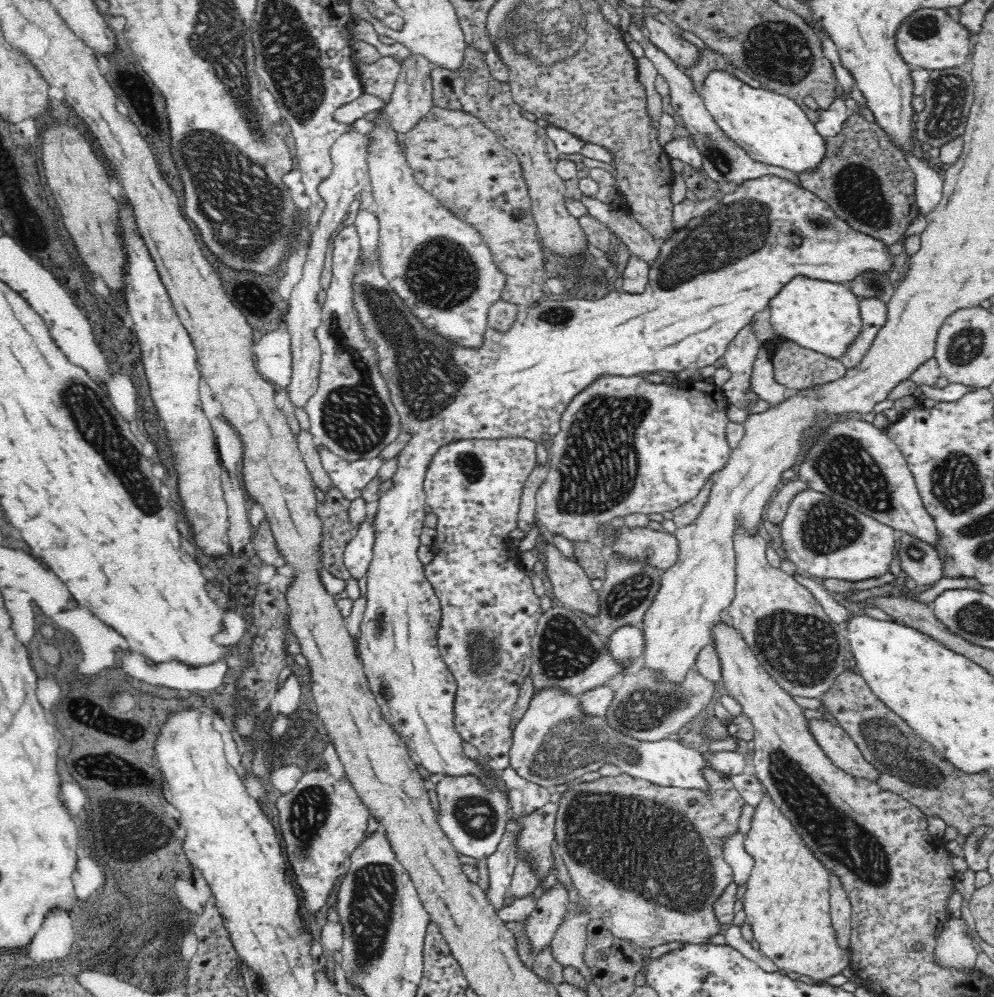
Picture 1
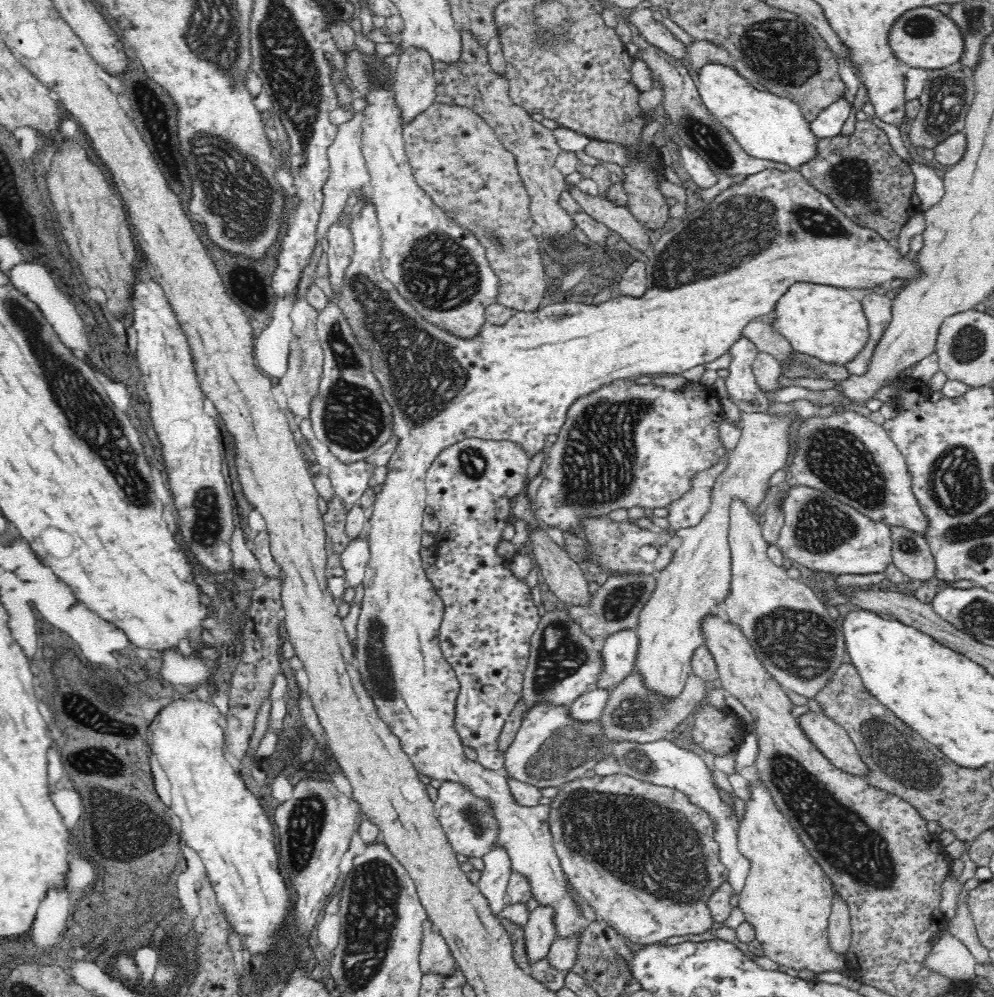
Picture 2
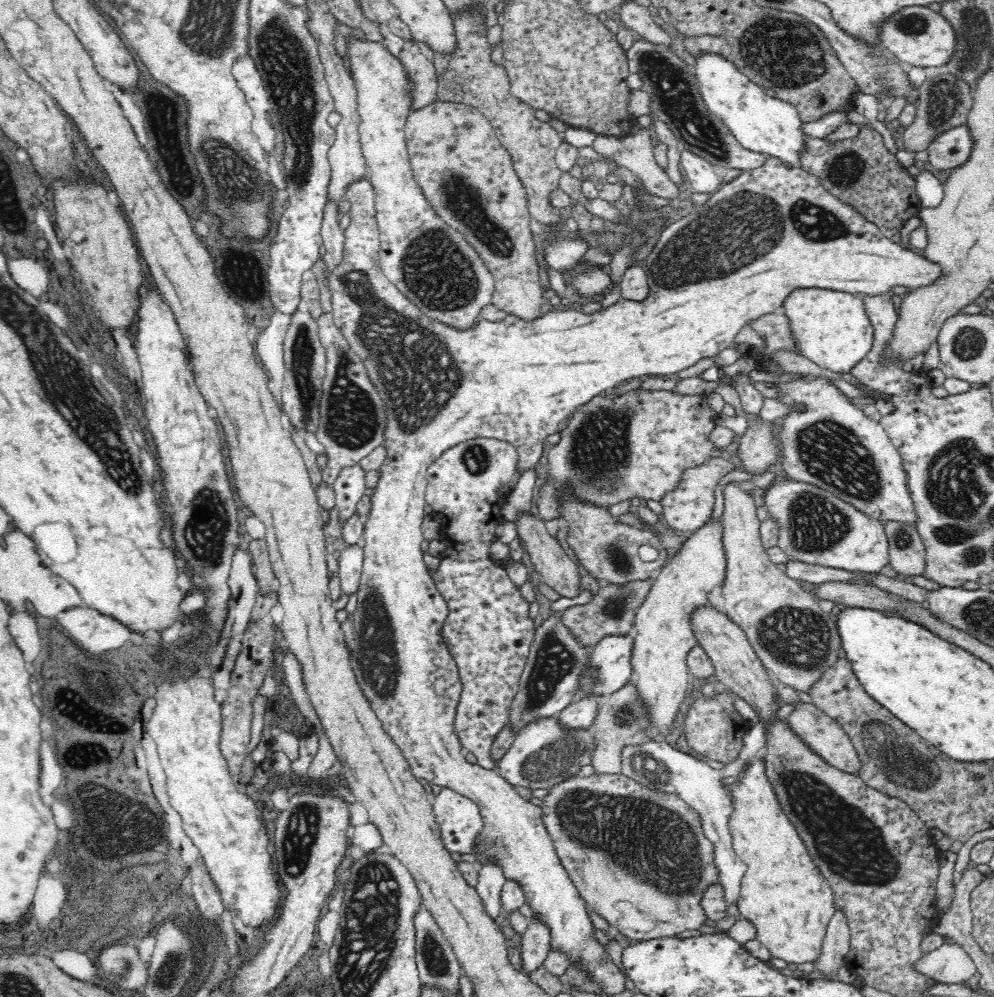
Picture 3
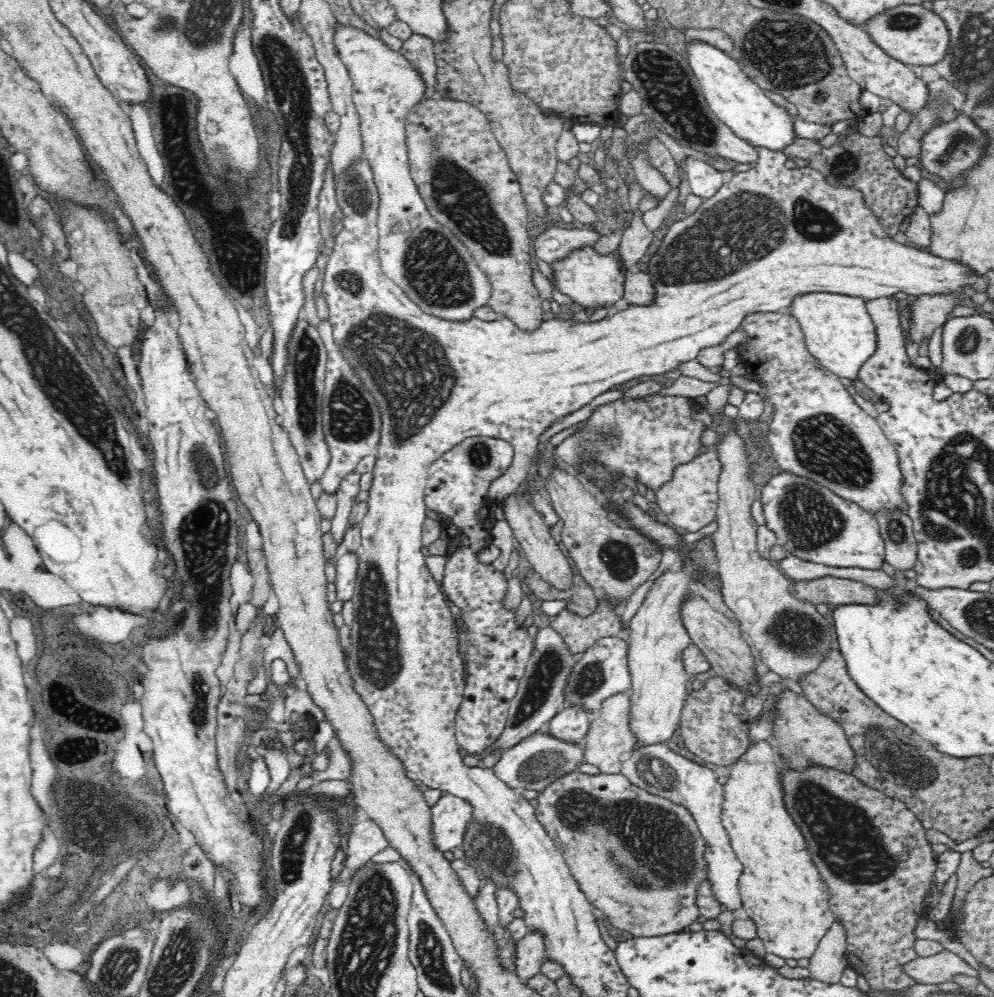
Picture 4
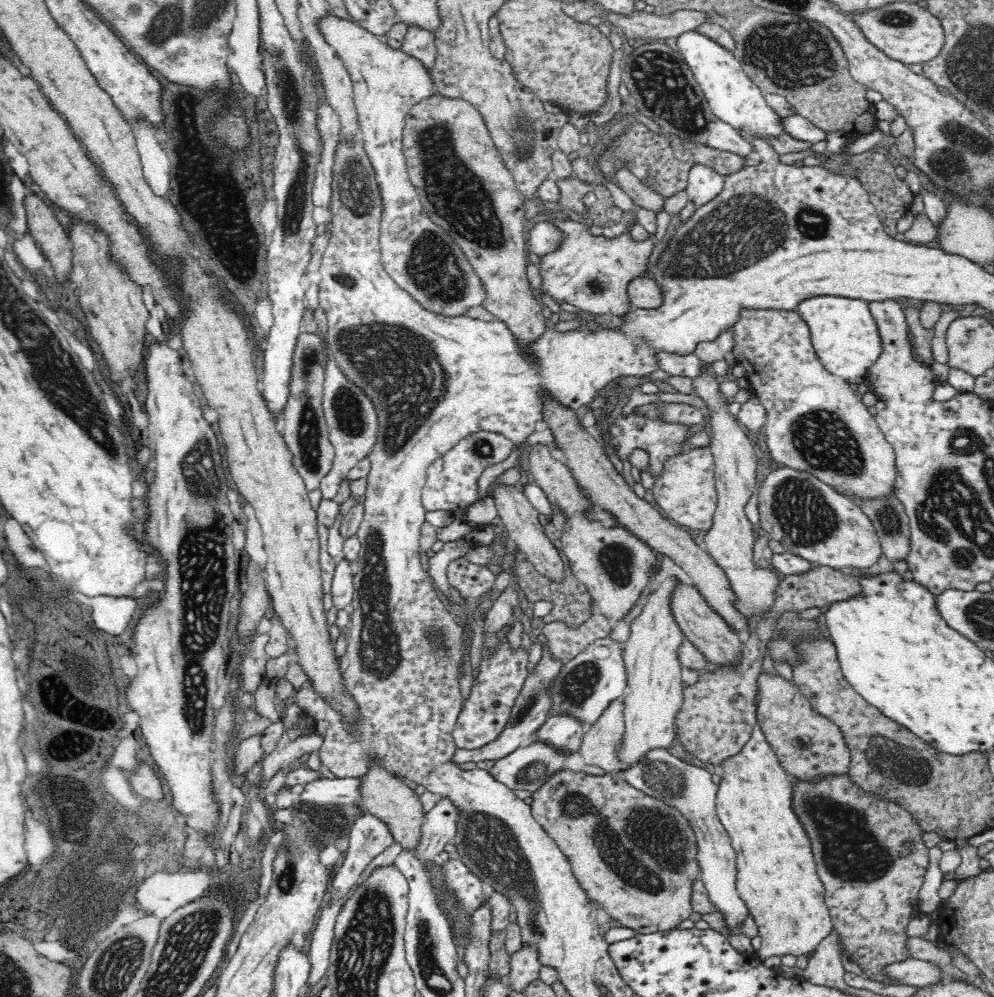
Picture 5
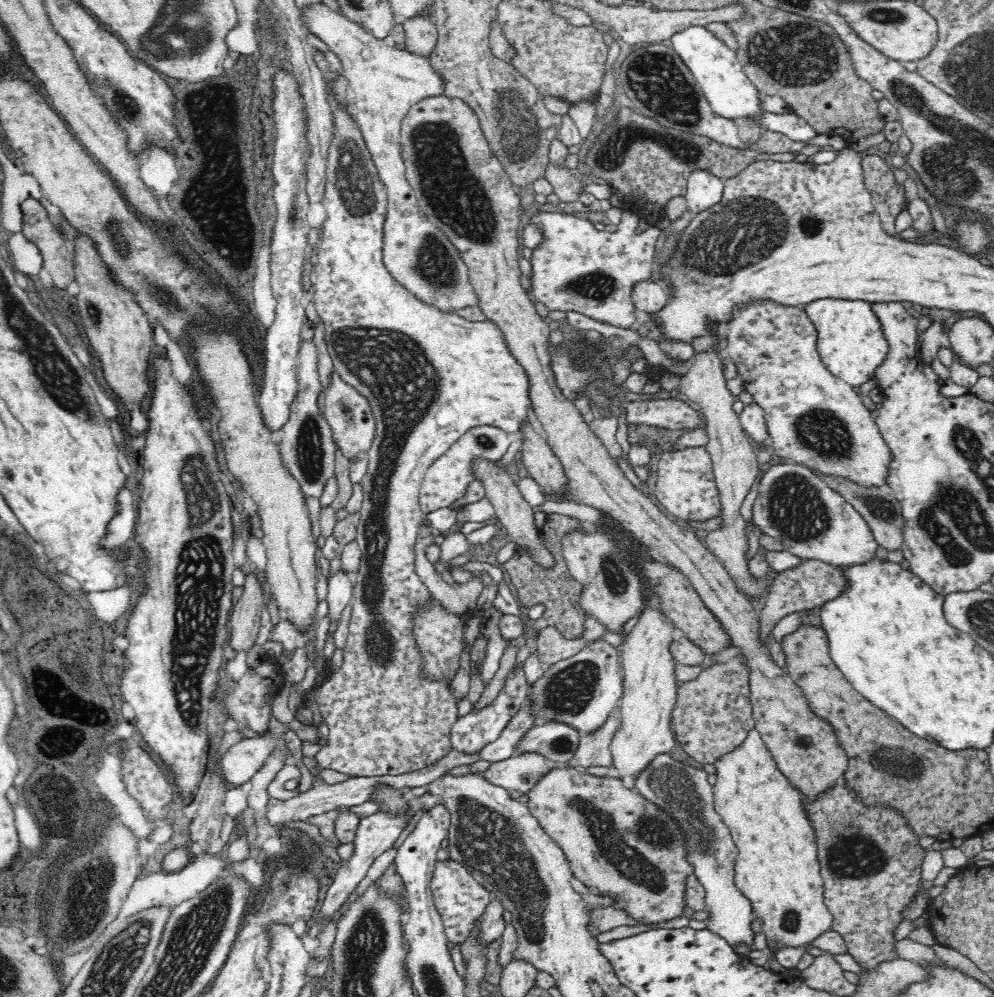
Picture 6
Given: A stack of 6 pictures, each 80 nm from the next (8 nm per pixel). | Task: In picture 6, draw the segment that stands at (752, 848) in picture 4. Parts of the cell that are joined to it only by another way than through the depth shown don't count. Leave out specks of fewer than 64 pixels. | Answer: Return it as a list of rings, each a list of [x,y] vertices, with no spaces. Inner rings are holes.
[[[755,728],[748,734],[746,741],[736,751],[719,759],[716,767],[714,786],[715,811],[731,833],[731,839],[738,849],[735,862],[735,885],[744,898],[749,900],[753,914],[762,924],[762,934],[766,938],[764,950],[753,949],[748,954],[756,965],[763,966],[770,954],[782,948],[808,948],[818,936],[828,932],[833,921],[824,898],[823,878],[818,872],[818,856],[815,836],[801,812],[802,793],[792,786],[788,777],[777,767],[777,763],[764,743],[760,732]]]

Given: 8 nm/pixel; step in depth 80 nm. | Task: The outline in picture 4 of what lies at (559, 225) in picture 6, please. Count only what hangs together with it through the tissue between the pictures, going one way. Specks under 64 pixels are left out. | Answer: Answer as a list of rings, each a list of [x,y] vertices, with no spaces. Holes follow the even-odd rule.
[[[586,247],[574,252],[567,260],[550,266],[554,273],[552,286],[584,307],[585,310],[610,307],[619,299],[623,299],[626,271],[622,271],[622,266],[618,261],[618,250],[602,256],[594,250],[594,247]]]

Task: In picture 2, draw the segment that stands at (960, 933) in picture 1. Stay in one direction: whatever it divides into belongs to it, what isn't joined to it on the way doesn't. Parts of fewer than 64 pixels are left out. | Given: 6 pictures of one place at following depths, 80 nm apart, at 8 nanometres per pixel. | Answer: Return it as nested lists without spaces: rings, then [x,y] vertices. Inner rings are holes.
[[[945,924],[940,929],[940,938],[926,956],[926,967],[936,970],[946,977],[960,980],[975,978],[974,968],[978,963],[972,951],[950,931]]]

